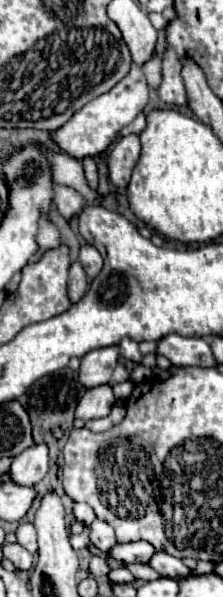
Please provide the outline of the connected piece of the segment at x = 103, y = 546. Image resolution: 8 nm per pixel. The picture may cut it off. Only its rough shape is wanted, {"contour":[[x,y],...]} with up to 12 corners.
{"contour":[[103,520],[89,526],[91,542],[99,550],[113,548],[115,532]]}

